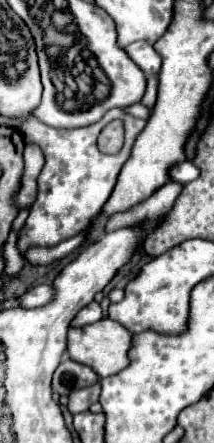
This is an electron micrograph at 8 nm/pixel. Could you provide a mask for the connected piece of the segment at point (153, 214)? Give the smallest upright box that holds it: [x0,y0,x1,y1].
[106,181,182,231]

